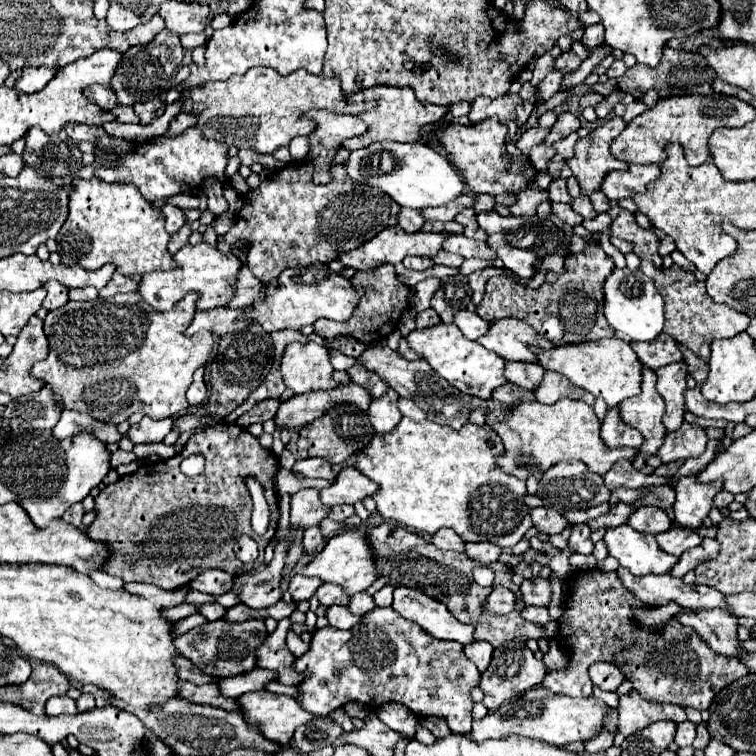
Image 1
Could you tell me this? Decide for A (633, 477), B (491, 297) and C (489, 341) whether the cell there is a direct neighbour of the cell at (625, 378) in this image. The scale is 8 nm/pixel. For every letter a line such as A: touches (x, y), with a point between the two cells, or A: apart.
A: apart
B: touches (584, 341)
C: touches (540, 348)

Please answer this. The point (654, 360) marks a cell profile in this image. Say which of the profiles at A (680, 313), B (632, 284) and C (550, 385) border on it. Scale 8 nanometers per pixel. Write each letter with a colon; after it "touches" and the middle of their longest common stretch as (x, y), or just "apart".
A: touches (671, 336)
B: touches (648, 340)
C: apart

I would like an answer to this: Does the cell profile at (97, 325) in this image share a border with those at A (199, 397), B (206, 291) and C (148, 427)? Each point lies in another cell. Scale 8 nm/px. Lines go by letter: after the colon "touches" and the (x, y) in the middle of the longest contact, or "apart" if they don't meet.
A: touches (190, 385)
B: touches (174, 305)
C: touches (158, 419)

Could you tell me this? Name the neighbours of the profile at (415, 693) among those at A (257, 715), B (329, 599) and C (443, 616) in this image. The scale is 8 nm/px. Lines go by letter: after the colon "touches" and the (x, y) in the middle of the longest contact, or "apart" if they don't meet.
A: touches (305, 708)
B: apart
C: touches (424, 629)

